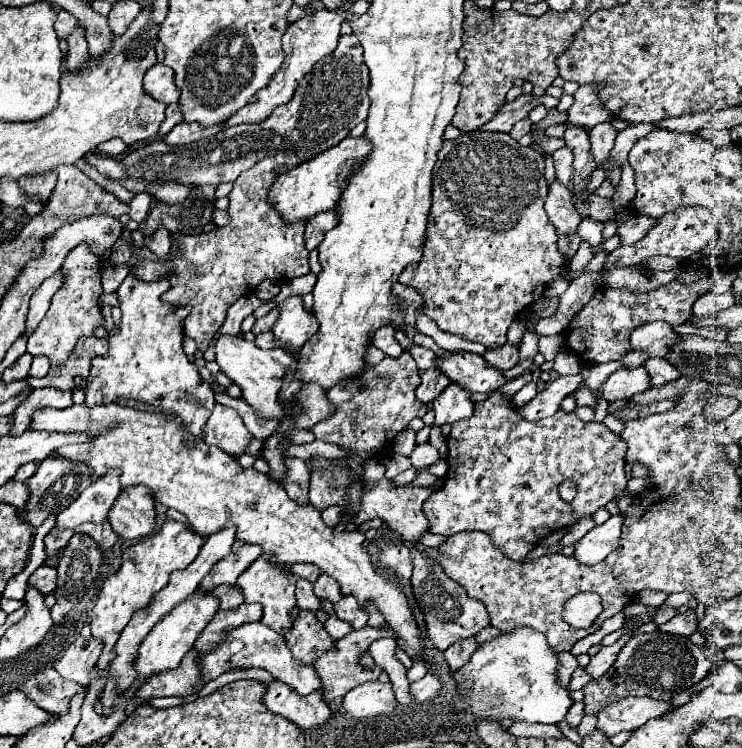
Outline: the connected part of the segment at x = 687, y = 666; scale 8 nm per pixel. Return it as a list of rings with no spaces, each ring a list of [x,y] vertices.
[[[653,632],[653,634],[637,634],[633,636],[623,650],[619,652],[617,660],[613,662],[613,666],[601,676],[601,678],[593,678],[591,682],[587,682],[583,686],[583,702],[585,702],[585,714],[599,714],[605,706],[627,698],[627,696],[649,696],[655,700],[671,700],[675,694],[691,688],[693,684],[697,684],[703,676],[709,674],[711,668],[715,668],[719,662],[719,650],[711,648],[711,646],[695,646],[689,638],[685,636],[675,636],[675,634],[663,634],[663,632]]]

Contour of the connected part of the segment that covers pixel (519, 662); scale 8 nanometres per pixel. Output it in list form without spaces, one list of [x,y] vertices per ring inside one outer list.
[[[517,628],[481,644],[471,660],[453,674],[453,680],[455,686],[461,688],[467,712],[475,720],[497,720],[503,728],[517,720],[557,724],[573,704],[569,690],[555,682],[557,666],[559,658],[541,632],[533,628]]]

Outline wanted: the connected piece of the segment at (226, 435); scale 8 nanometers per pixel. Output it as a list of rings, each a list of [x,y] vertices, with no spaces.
[[[217,404],[215,408],[213,408],[213,414],[211,414],[211,418],[209,418],[209,424],[205,424],[205,444],[209,444],[209,446],[217,446],[217,448],[221,448],[225,454],[229,454],[229,456],[241,456],[243,452],[245,452],[245,448],[247,448],[247,444],[253,440],[253,434],[245,428],[245,424],[243,424],[243,420],[241,420],[241,416],[237,414],[237,410],[233,410],[233,408],[225,408],[225,406],[221,406],[221,404]]]

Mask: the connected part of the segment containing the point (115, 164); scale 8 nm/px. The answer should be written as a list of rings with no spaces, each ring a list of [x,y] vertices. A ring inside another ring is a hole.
[[[85,156],[85,160],[91,166],[95,166],[101,174],[105,174],[105,176],[109,176],[113,180],[121,180],[121,178],[127,176],[125,166],[115,158],[109,158],[109,156]]]

